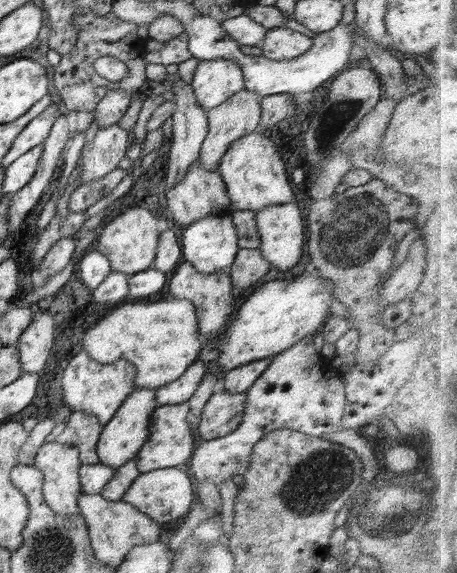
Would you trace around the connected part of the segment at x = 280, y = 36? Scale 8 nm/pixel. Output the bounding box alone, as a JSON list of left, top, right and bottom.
[240,26,312,61]

